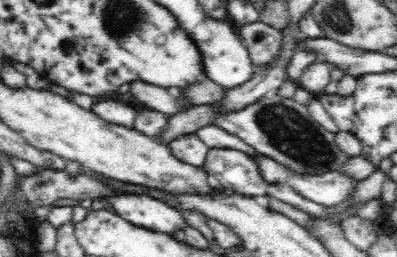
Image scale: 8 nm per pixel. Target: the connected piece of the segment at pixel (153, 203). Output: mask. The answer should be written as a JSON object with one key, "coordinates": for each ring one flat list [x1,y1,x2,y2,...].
{"coordinates":[[149,195,116,197,108,200,118,214,135,226,168,235,190,227,190,222,184,218,182,210]]}

